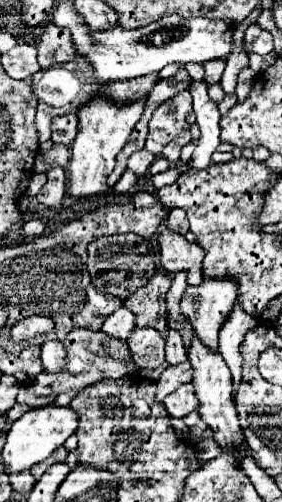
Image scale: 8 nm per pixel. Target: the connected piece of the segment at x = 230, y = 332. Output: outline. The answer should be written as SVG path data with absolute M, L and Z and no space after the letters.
M234 307L234 311L230 313L230 321L222 327L218 353L222 355L228 369L232 371L234 387L240 385L240 373L242 373L242 355L240 355L238 347L244 341L246 333L252 329L256 329L256 319L250 317L248 313L242 313L242 309L238 309L238 307Z

